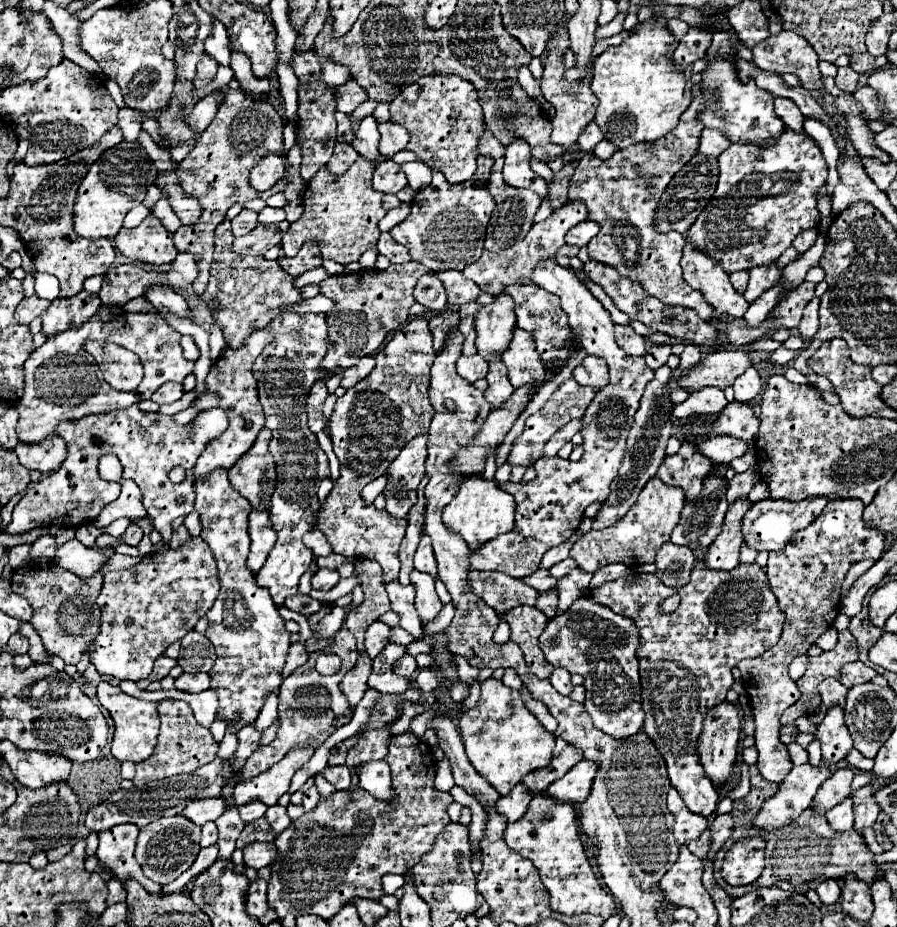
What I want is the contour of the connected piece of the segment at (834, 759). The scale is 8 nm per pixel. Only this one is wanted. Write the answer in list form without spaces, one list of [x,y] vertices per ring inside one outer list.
[[[829,708],[827,716],[817,728],[817,740],[821,742],[821,752],[823,752],[823,762],[827,766],[839,764],[845,760],[845,756],[853,748],[853,740],[849,736],[849,730],[843,722],[843,710],[841,708]]]

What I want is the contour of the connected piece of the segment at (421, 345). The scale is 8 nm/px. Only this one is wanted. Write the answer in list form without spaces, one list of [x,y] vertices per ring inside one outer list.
[[[417,316],[407,322],[395,336],[375,354],[377,366],[371,374],[337,398],[329,436],[333,450],[341,462],[341,476],[333,486],[325,506],[319,510],[319,530],[333,544],[333,550],[343,556],[369,556],[383,568],[383,582],[391,582],[399,574],[399,546],[405,536],[405,518],[397,520],[389,512],[379,512],[375,506],[365,506],[361,490],[367,482],[385,474],[387,466],[403,450],[403,446],[429,430],[435,414],[427,388],[429,368],[435,360],[433,336],[427,318]]]

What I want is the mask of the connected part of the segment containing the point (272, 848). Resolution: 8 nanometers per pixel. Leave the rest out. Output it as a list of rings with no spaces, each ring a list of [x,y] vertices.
[[[273,842],[249,844],[243,848],[243,852],[245,852],[245,866],[255,870],[271,866],[273,860],[277,860],[277,846]]]

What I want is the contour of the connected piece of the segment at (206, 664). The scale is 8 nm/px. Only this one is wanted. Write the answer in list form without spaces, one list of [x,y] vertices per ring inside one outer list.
[[[191,630],[183,636],[179,666],[185,672],[209,672],[215,658],[217,658],[215,648],[209,644],[207,636],[203,636],[195,630]]]

